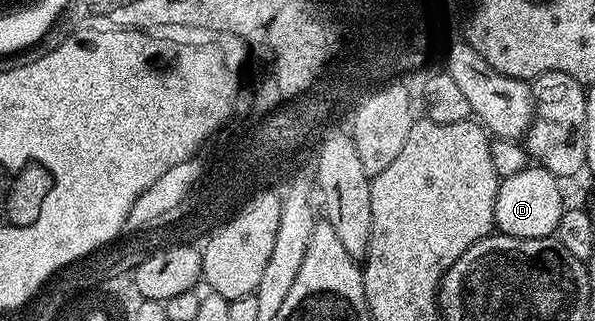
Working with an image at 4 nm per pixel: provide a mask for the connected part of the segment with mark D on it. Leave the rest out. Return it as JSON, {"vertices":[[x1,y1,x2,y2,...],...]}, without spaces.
{"vertices":[[530,165,515,177,507,177,497,184,495,197,496,230,503,235,519,237,520,239,548,239,559,225,559,217,563,217,567,200,561,196,562,180,552,175,547,169]]}

